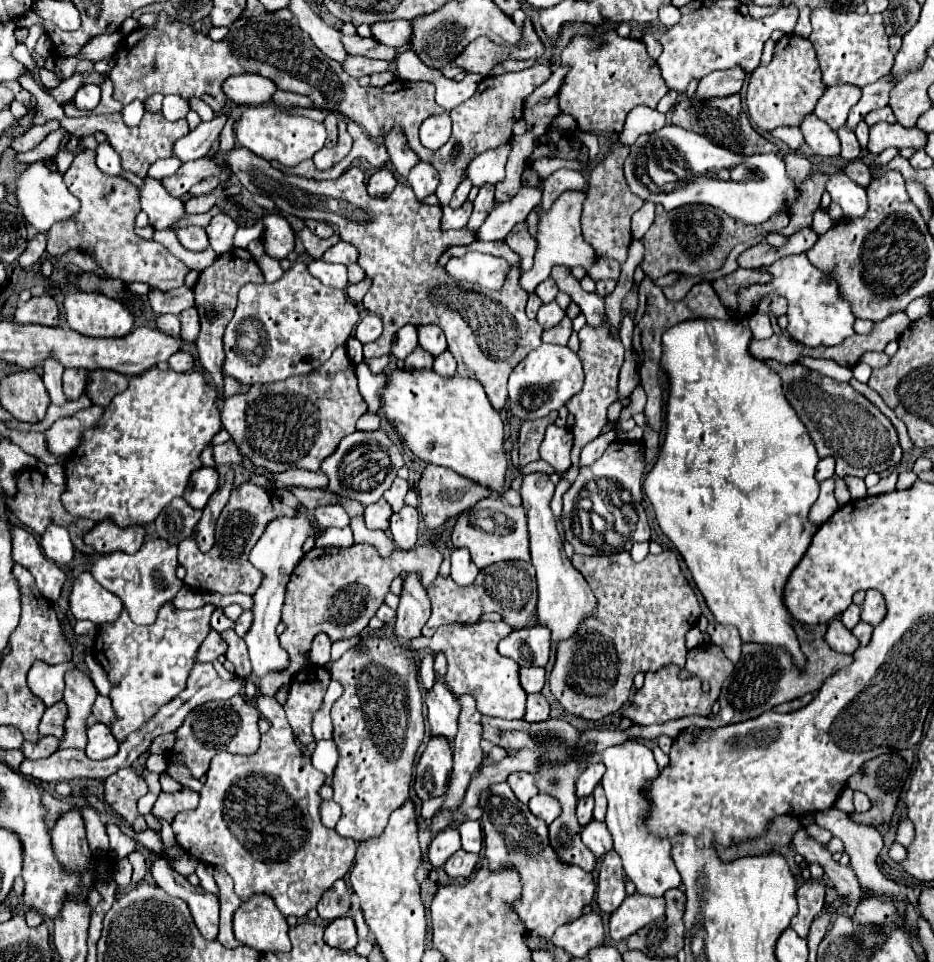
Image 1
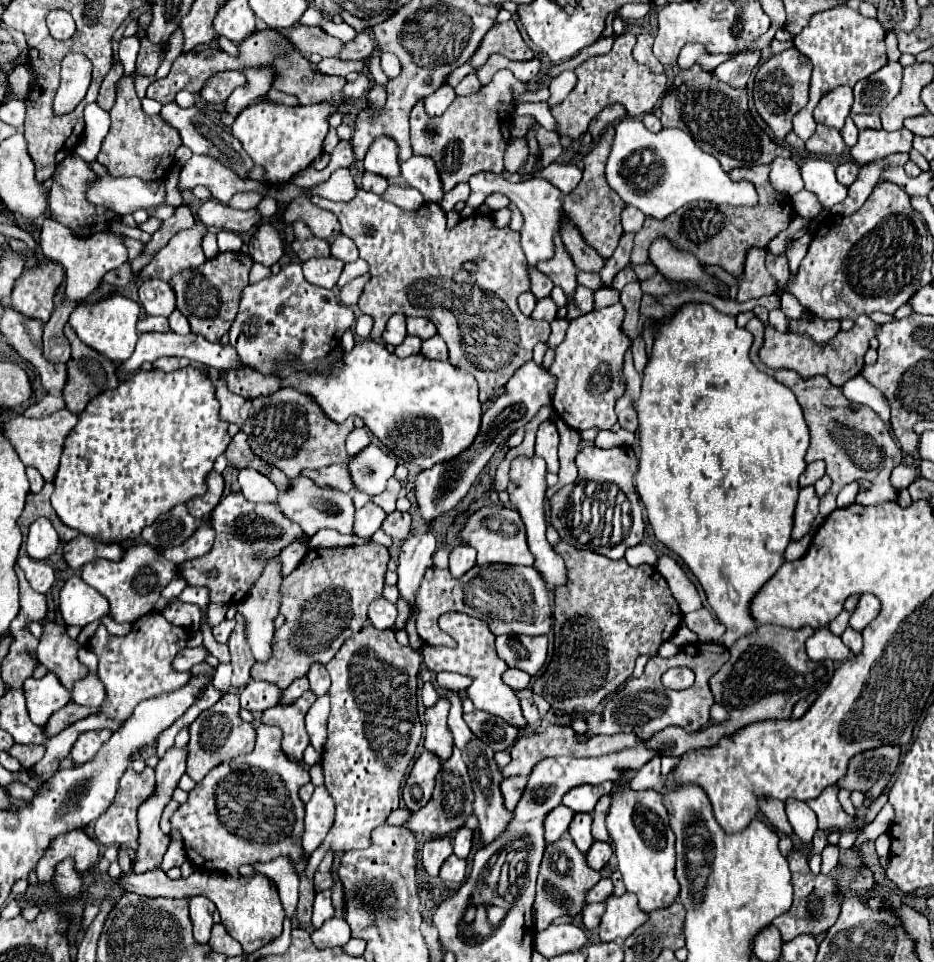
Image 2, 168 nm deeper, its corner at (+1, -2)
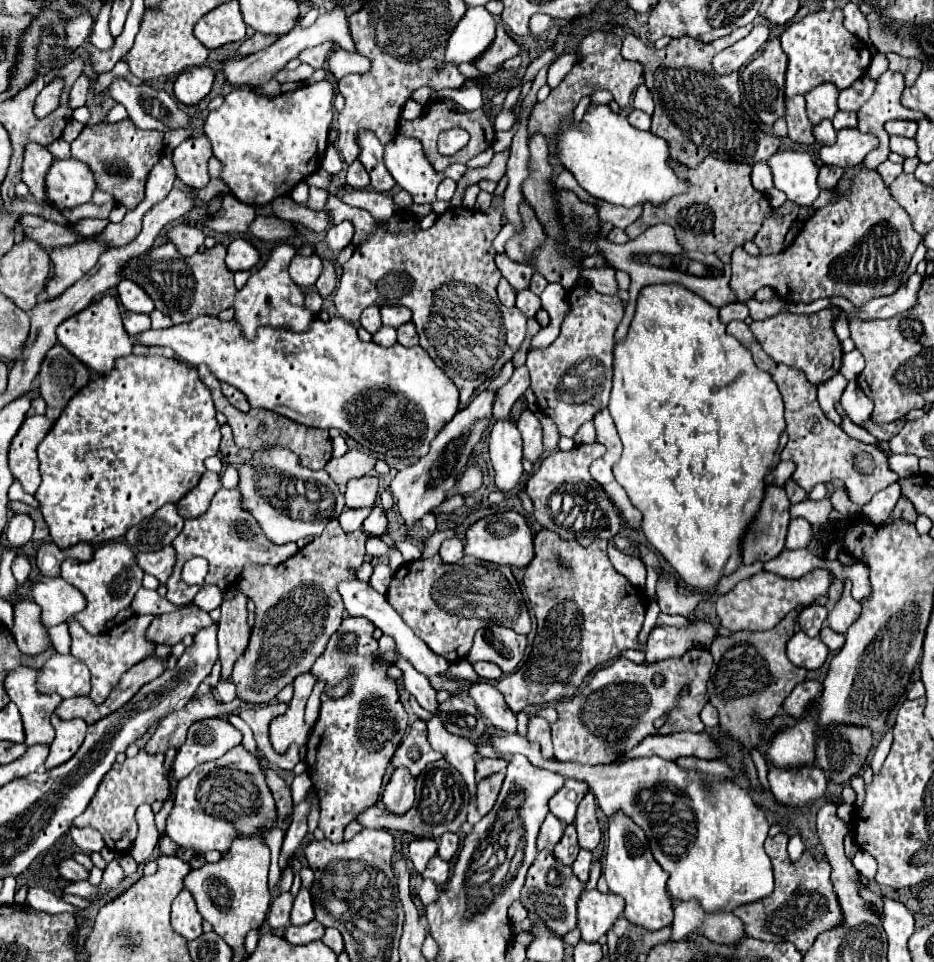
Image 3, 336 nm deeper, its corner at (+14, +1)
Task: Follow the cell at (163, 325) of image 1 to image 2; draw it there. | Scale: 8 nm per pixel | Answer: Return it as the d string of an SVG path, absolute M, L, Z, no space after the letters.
M144 317L142 321L138 321L138 331L146 333L146 331L170 331L166 317Z

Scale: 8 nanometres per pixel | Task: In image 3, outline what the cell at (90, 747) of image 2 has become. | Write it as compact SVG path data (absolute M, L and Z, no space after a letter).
M53 714L51 724L55 728L55 740L51 742L51 752L45 762L47 770L59 766L61 762L67 762L77 752L77 746L81 746L81 738L85 738L87 730L87 722L83 718L63 722Z

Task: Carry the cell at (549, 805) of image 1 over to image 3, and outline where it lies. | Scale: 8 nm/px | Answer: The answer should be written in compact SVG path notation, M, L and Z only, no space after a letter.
M549 812L545 822L541 824L541 830L539 830L537 850L543 850L543 848L549 848L549 846L557 844L561 840L561 836L563 836L563 830L565 830L565 824L557 816L553 816Z

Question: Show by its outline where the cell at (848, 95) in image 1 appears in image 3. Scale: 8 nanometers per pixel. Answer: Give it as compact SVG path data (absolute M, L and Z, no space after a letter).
M821 84L815 90L811 90L805 100L807 100L807 116L813 124L825 120L825 118L833 118L837 108L837 86L833 84Z

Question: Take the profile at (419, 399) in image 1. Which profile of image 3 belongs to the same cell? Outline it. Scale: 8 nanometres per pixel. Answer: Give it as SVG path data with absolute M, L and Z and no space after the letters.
M199 316L167 330L145 330L135 342L143 346L169 346L177 358L191 366L207 364L213 376L239 388L253 408L267 408L313 428L339 428L361 446L383 456L425 456L431 440L459 412L459 390L455 382L421 346L405 348L395 344L383 348L375 342L361 342L357 328L343 318L331 318L329 322L315 320L311 328L301 334L293 330L259 328L257 338L247 342L233 320L221 322L217 316Z

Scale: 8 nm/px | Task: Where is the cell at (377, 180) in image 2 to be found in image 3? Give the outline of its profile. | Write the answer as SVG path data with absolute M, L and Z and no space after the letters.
M355 160L349 170L347 170L347 184L361 190L361 188L367 188L369 186L369 174L367 170L363 168L363 164L359 160Z

